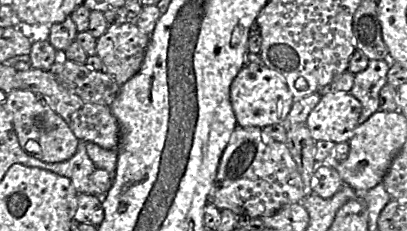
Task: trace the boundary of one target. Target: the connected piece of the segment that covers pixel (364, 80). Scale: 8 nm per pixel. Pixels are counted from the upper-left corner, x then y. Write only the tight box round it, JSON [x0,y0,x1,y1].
[350,59,390,125]

